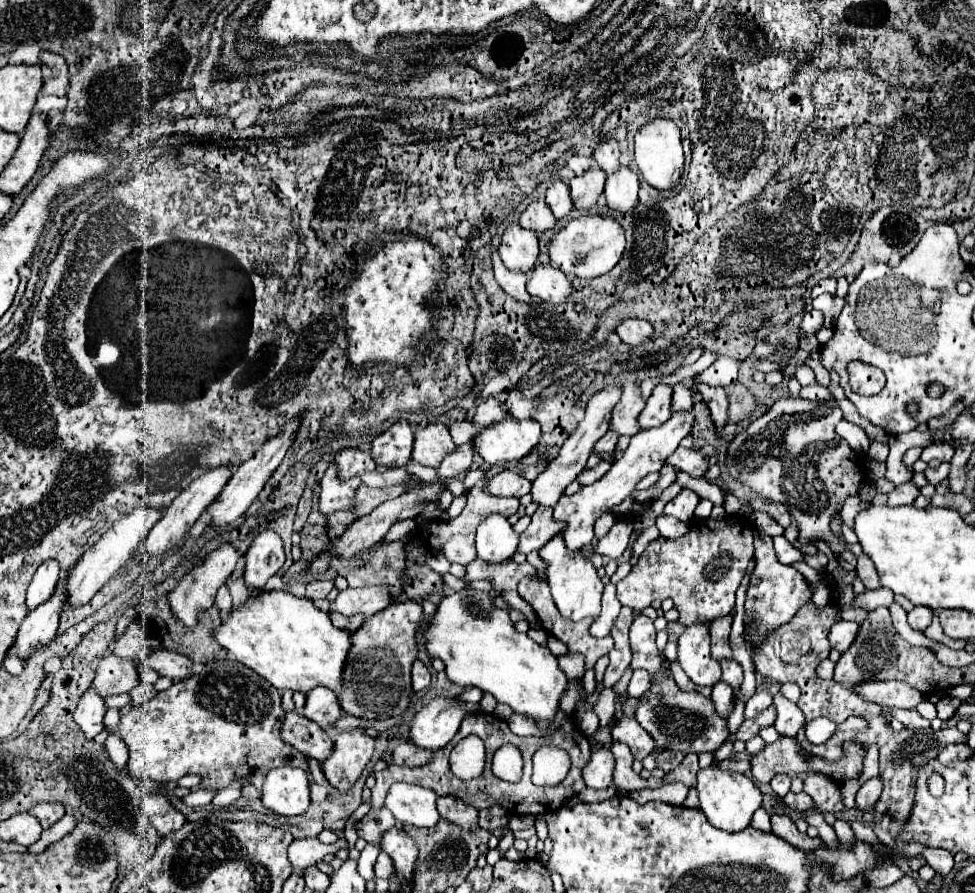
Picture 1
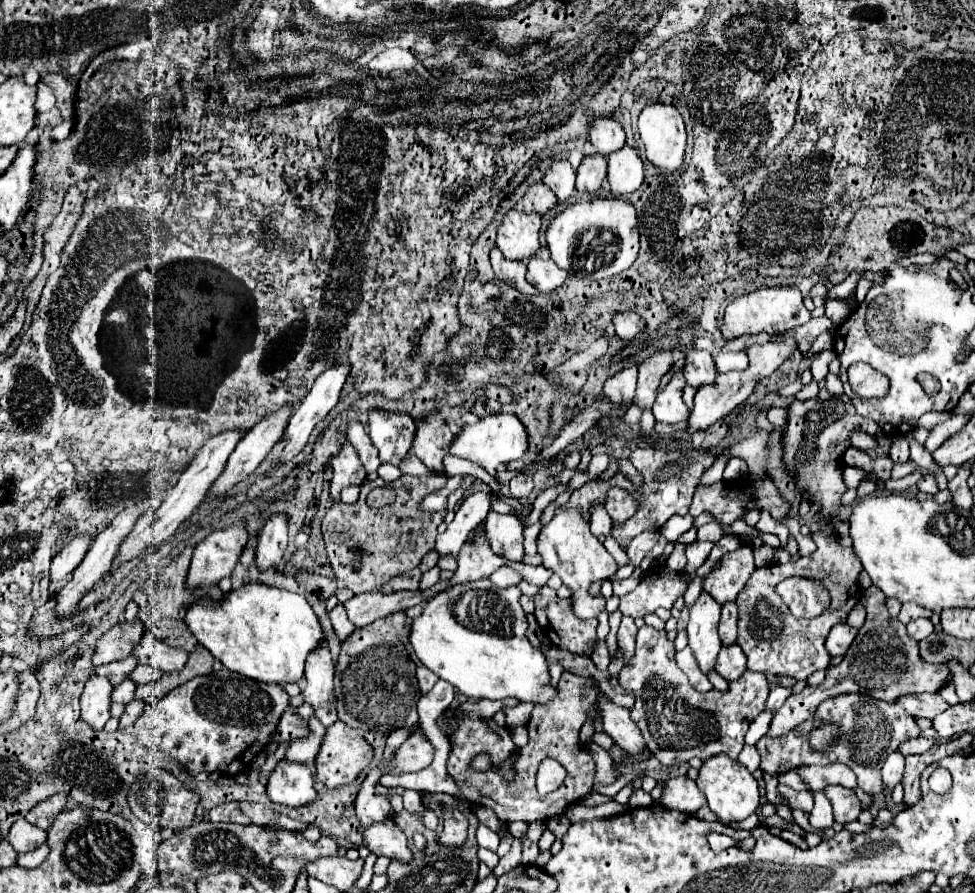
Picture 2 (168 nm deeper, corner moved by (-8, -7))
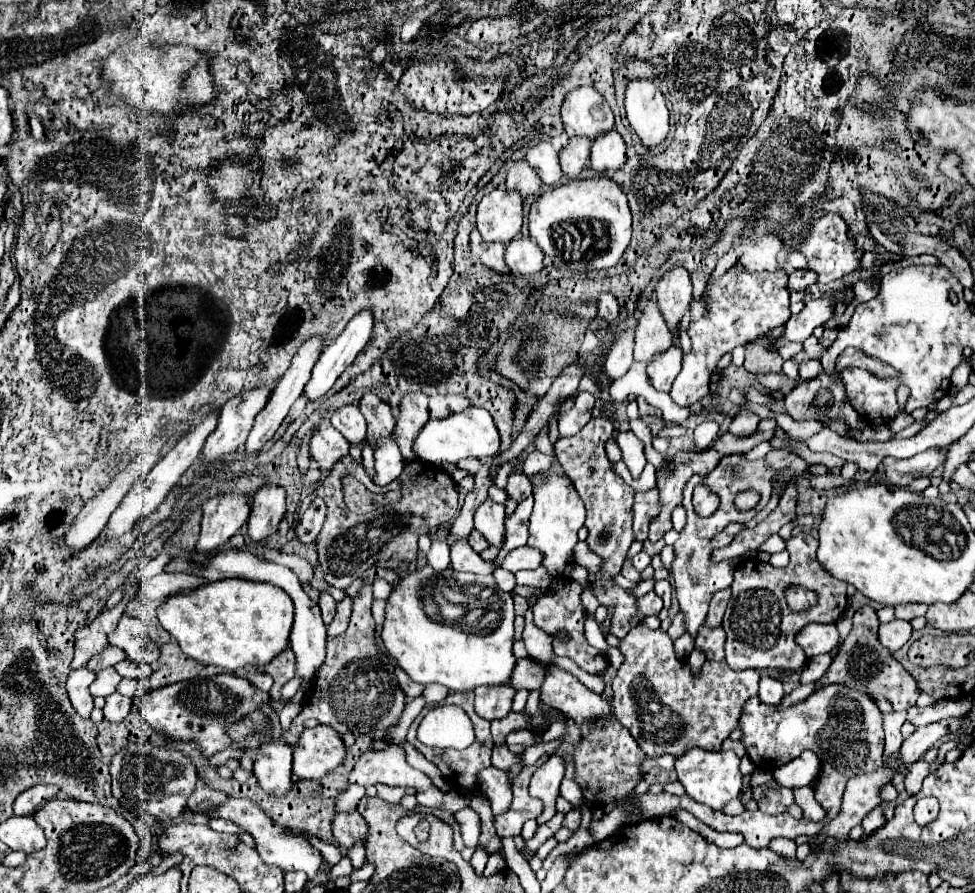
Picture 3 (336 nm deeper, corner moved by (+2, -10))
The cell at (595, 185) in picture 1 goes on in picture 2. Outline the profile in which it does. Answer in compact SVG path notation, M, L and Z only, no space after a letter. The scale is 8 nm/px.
M602 154L586 156L578 166L576 190L594 194L602 188L604 178L606 178L606 158Z

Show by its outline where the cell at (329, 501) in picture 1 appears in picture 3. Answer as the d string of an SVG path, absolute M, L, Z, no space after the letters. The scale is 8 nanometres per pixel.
M320 427L314 431L310 439L310 455L318 461L320 471L330 473L332 465L340 461L340 457L346 457L350 451L350 443L332 427Z

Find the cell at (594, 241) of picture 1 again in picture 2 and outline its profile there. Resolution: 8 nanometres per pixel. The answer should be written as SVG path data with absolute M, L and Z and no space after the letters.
M590 198L568 204L546 228L552 260L578 278L608 278L624 272L638 256L640 234L636 210L624 198Z

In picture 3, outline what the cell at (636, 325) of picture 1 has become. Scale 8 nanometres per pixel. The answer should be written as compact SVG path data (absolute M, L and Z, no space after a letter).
M606 293L598 299L598 315L606 321L606 323L616 323L618 315L620 315L620 307L614 295Z

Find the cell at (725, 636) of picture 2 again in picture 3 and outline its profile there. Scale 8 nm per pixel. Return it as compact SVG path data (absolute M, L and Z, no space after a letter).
M722 589L722 591L716 591L712 601L710 601L710 611L708 611L708 617L706 617L706 627L714 629L714 627L720 627L722 625L722 617L724 617L724 611L726 611L726 603L730 599L730 589Z

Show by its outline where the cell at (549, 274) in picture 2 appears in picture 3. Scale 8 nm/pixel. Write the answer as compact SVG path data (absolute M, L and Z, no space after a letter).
M514 239L506 245L506 265L512 275L534 275L544 269L544 253L532 239Z

